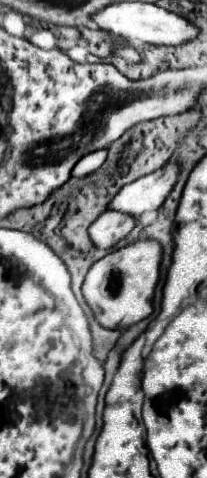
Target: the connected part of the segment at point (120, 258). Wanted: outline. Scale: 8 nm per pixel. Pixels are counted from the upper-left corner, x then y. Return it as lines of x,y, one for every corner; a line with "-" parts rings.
138,238
136,242
112,250
104,258
94,262
86,274
82,292
96,320
104,328
126,330
128,326
148,318
154,310
152,300
160,280
160,264
162,264
162,246
158,240
152,238

